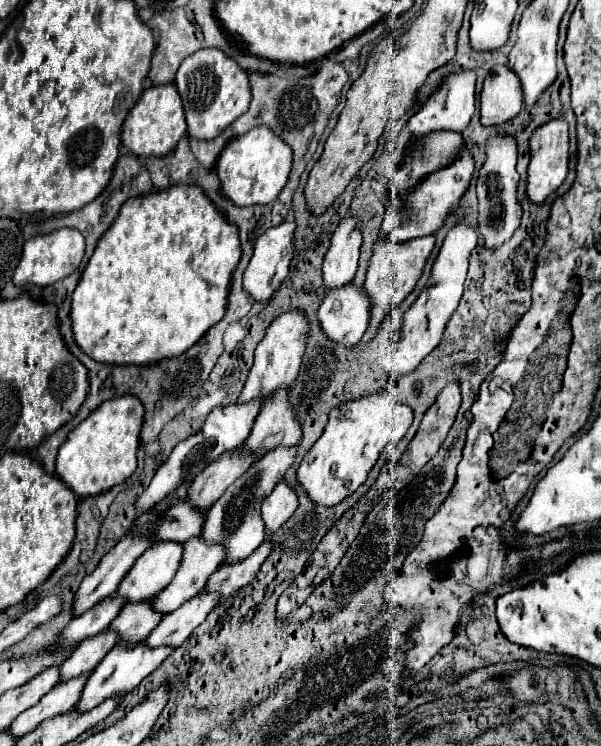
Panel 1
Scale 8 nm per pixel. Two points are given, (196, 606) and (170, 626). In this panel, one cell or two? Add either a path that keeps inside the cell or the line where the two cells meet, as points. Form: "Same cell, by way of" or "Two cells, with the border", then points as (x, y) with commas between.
Same cell, by way of (181, 614)

